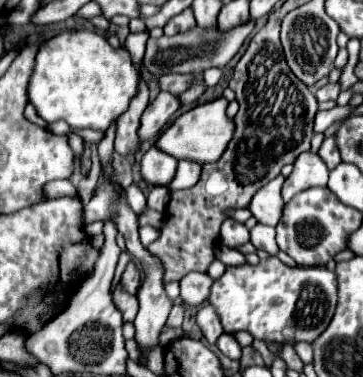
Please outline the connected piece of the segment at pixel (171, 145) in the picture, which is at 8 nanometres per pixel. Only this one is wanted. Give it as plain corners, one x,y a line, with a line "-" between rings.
221,96
213,102
205,102
205,104
199,104
187,110
159,136
155,144
161,146
163,152
175,156
177,160
195,160
199,164
217,162
221,154
227,150
229,142
233,140
233,132
235,132
235,122
233,118
227,116
227,106
229,102

